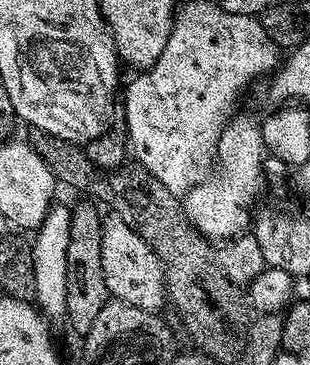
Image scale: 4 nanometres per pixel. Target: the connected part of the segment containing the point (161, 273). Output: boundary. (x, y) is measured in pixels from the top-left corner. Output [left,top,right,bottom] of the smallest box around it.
[102,214,167,313]

